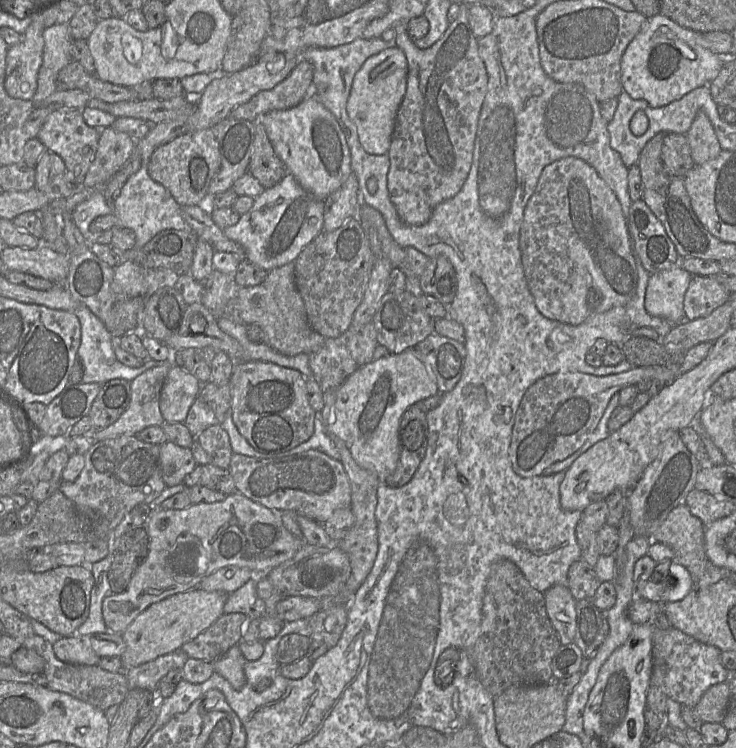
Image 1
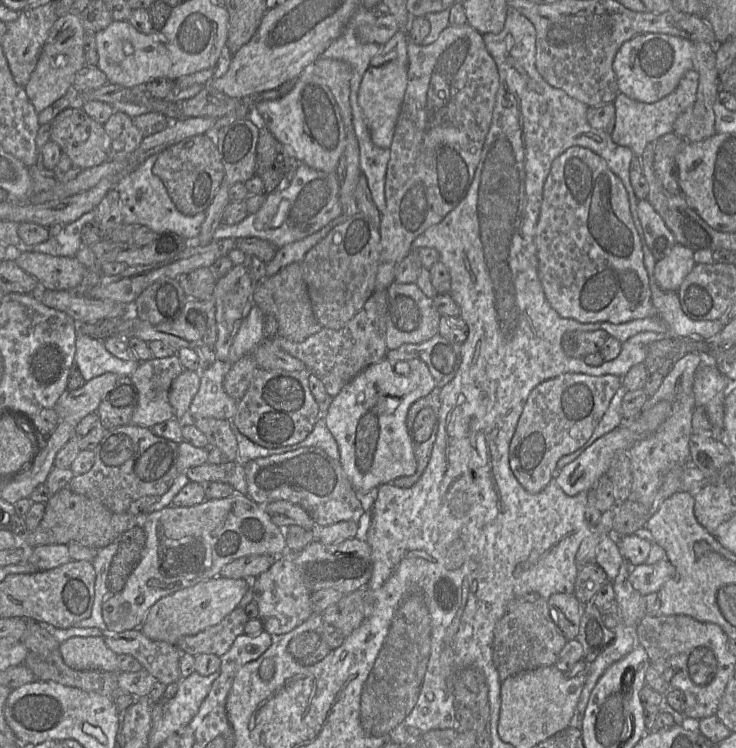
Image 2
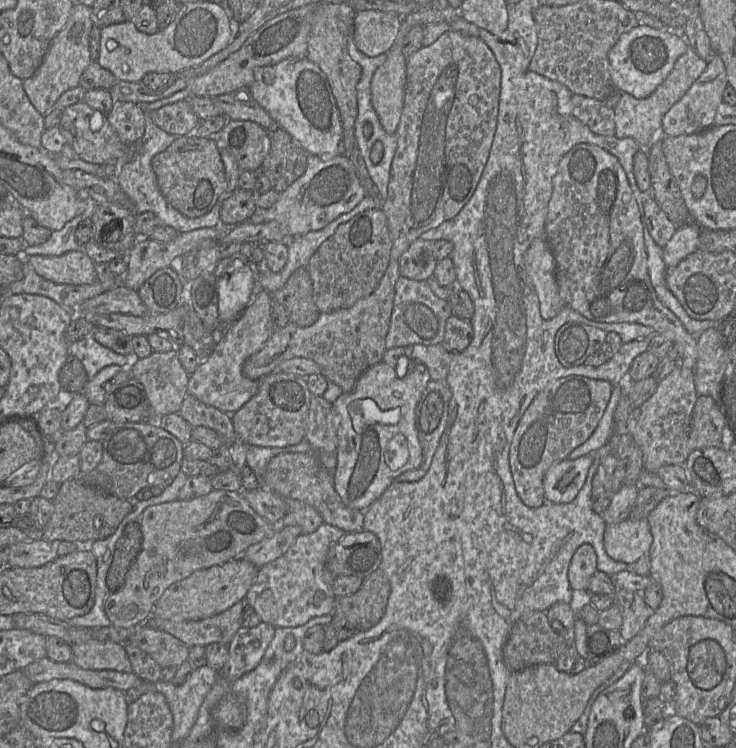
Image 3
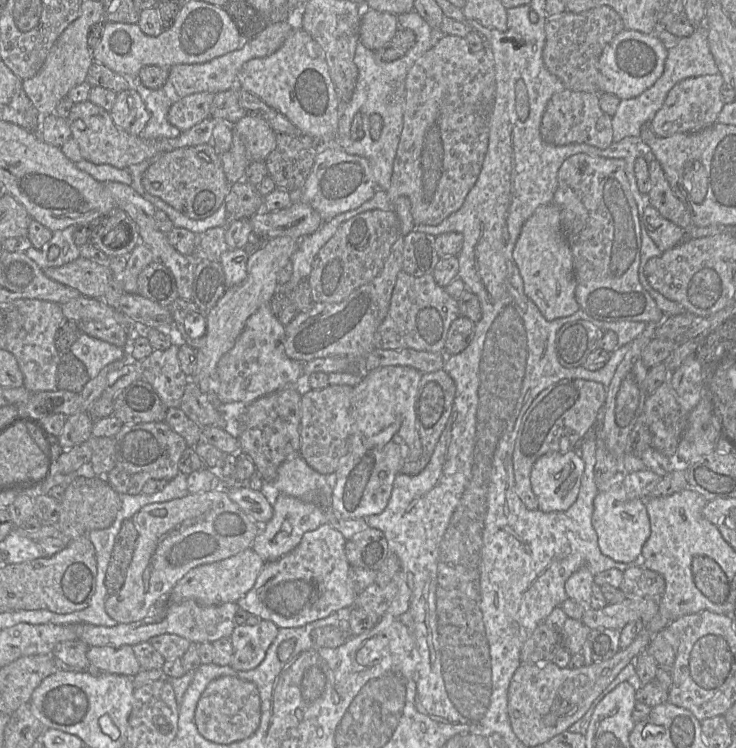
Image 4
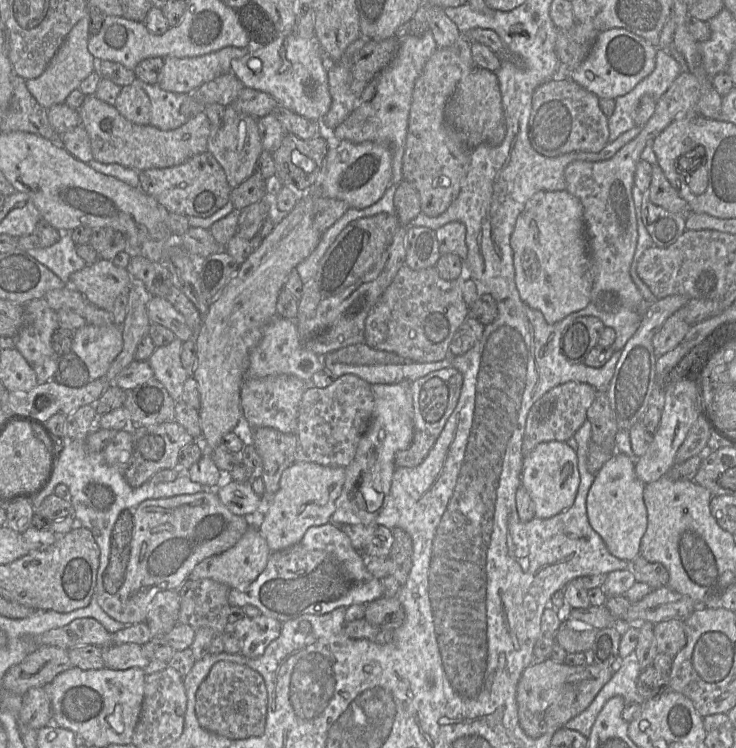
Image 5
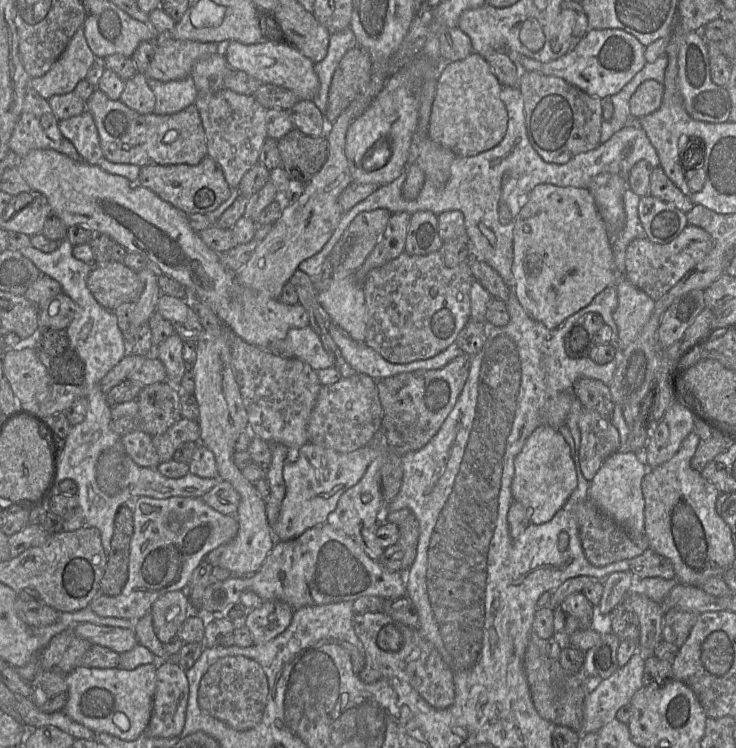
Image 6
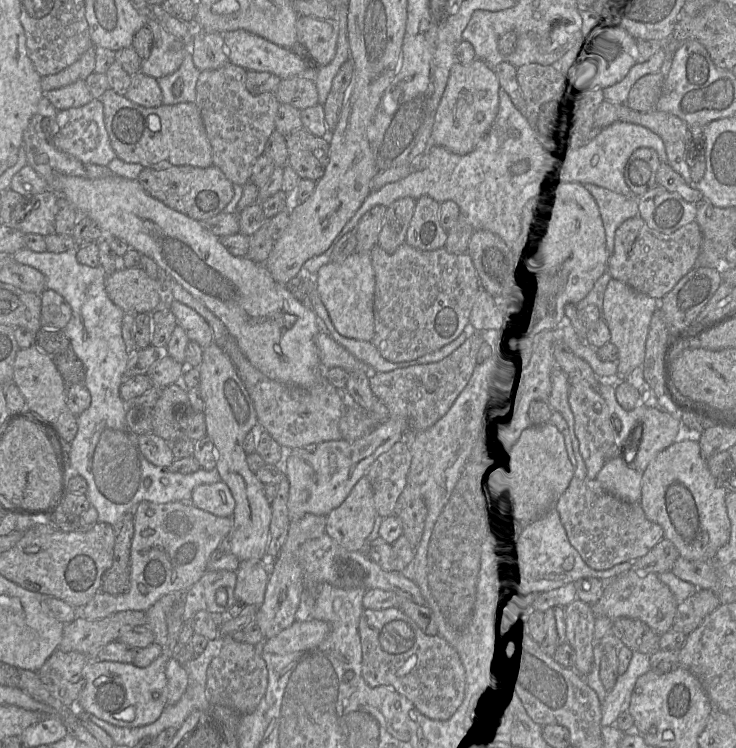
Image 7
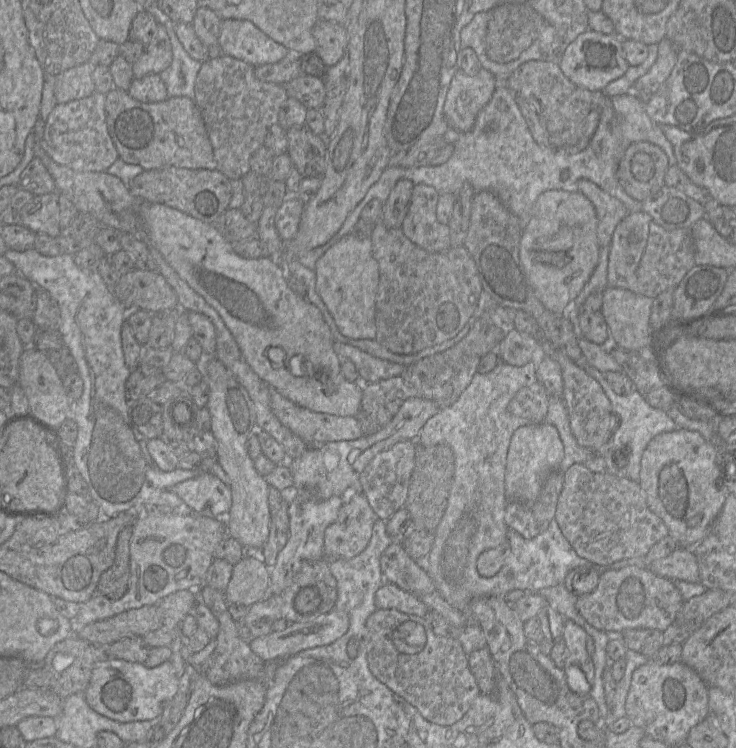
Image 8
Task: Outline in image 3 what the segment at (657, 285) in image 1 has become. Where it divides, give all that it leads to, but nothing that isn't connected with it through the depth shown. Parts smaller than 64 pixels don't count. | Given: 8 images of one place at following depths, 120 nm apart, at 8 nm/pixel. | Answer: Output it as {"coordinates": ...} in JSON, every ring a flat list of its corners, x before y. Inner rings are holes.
{"coordinates":[[694,222,679,226,663,248,663,261,667,268,677,266,683,259,699,248,702,228]]}

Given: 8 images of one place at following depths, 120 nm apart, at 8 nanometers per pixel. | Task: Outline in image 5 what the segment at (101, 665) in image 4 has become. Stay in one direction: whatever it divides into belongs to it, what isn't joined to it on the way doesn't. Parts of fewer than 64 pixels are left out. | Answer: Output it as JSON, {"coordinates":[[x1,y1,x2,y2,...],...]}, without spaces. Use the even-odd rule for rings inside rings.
{"coordinates":[[136,643,104,647,102,657,105,667,114,670,127,670,129,668,144,669,150,662,143,653,142,645]]}

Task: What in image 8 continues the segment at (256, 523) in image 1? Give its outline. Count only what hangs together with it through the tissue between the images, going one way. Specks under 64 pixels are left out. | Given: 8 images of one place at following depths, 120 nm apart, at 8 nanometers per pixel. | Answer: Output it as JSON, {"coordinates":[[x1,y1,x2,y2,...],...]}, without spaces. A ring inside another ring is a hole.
{"coordinates":[[169,506,145,507,138,510,130,540,129,589,119,600,111,600,96,593,89,601,81,604,80,612,74,620,76,626,83,626,105,620,124,611,143,606,157,605,164,597,179,590,198,590,204,585,209,566,214,559,214,551,226,535,226,519,199,515,185,509]]}

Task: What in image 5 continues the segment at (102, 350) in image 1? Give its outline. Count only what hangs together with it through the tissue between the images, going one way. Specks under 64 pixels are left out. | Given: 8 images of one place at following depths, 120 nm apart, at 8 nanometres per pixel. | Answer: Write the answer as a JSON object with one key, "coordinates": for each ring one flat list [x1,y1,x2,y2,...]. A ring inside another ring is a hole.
{"coordinates":[[87,325,74,331,71,351,86,366,91,381,104,377,115,358,123,349,120,326]]}

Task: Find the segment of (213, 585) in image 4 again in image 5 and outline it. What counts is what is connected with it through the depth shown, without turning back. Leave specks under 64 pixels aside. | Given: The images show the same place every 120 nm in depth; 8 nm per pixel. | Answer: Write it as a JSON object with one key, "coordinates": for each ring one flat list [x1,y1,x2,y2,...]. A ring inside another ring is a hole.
{"coordinates":[[252,522,237,544,223,553,202,560,192,570,189,578,209,578,227,585,230,589,245,588,265,569,271,552,266,540]]}

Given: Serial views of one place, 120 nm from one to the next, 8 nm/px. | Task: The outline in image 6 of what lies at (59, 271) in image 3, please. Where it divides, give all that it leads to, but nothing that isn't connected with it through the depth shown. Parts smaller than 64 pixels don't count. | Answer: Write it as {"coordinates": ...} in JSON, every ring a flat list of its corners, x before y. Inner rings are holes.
{"coordinates":[[116,261,97,264,92,268,86,283,97,302,110,311,115,311,122,305,132,305,142,292,138,273]]}

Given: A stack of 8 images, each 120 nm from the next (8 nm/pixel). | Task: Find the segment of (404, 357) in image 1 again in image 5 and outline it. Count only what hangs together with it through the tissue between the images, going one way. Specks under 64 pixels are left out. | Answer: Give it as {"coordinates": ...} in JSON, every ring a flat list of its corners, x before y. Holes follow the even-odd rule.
{"coordinates":[[410,382,397,384,373,384,374,410,369,429,360,439,355,457,345,468,342,492,335,502,331,522,344,524,374,524,387,503,393,473,395,455,407,449,413,440,413,399]]}

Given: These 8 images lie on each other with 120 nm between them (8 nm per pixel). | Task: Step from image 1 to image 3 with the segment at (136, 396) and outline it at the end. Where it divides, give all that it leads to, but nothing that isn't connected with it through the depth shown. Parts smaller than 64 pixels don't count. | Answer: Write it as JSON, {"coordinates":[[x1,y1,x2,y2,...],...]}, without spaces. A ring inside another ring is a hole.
{"coordinates":[[177,347,169,352,152,352,142,359,132,359,130,372,134,379,139,381,146,392,153,411,153,419,167,414,179,413,183,400,188,394,189,375,181,365]]}

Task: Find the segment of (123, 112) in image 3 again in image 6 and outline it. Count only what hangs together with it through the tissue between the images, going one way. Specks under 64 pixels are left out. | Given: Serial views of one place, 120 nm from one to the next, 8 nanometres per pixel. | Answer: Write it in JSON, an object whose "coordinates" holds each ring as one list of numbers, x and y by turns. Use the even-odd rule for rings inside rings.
{"coordinates":[[137,72,125,81,120,100,139,114,154,113,156,98,148,84,147,77,141,72]]}

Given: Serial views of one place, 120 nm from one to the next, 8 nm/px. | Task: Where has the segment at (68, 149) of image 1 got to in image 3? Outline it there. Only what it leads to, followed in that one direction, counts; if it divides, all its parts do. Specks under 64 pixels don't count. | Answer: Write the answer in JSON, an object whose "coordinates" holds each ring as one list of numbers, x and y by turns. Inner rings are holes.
{"coordinates":[[80,101,63,109,59,130,79,158,85,162,105,165,112,163,127,153,125,145,110,125,107,114,104,114]]}

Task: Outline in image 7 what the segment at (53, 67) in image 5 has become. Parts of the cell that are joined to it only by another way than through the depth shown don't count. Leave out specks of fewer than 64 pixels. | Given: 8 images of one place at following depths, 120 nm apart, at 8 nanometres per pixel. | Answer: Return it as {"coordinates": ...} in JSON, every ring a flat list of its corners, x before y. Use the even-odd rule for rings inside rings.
{"coordinates":[[95,46,85,51,80,58,62,71,41,77,41,88,44,93,58,89,77,80,85,80,95,67]]}

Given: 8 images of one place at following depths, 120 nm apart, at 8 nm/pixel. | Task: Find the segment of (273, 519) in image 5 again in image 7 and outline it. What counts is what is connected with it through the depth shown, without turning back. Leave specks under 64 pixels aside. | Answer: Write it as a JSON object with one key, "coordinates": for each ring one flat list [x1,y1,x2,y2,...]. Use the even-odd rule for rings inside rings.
{"coordinates":[[389,417,372,433,354,442,345,440,326,441,318,445,308,445,287,451,286,459,280,465,289,482,289,498,287,502,290,521,296,521,306,514,327,516,339,507,348,497,356,483,366,474,371,464,383,453,389,451,396,443,405,439,407,422,403,418]]}

